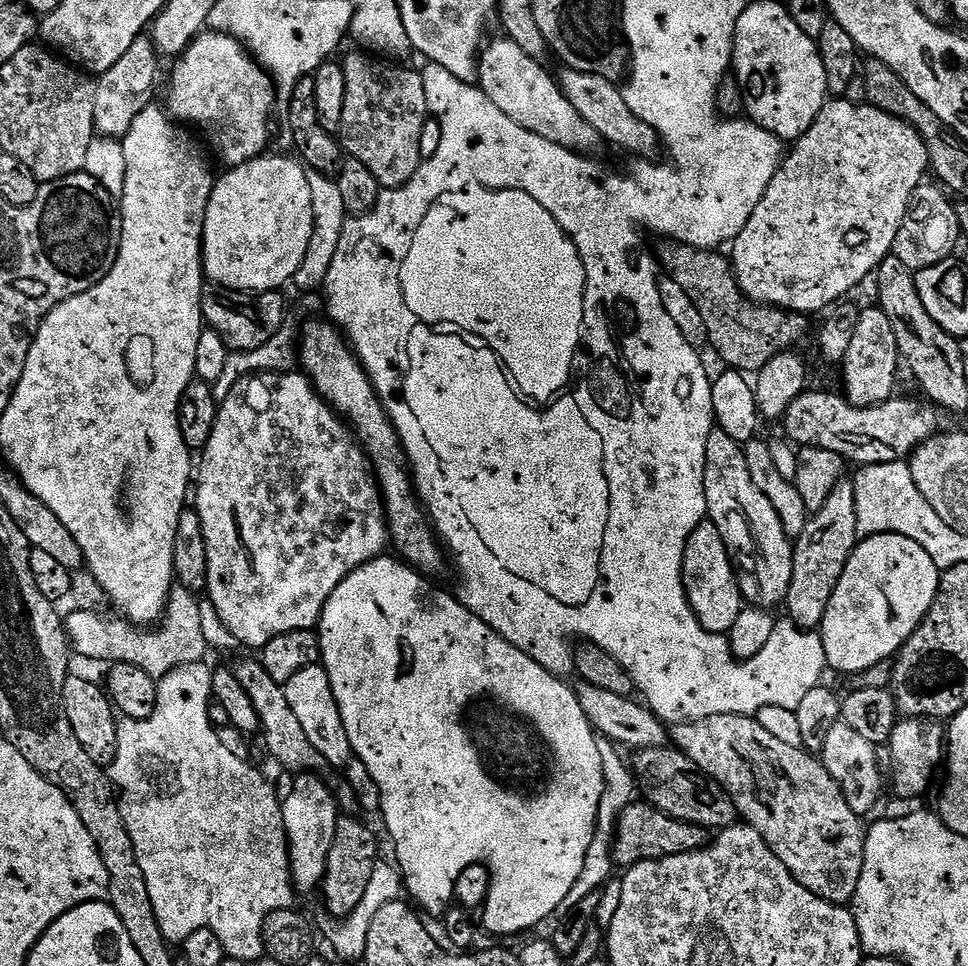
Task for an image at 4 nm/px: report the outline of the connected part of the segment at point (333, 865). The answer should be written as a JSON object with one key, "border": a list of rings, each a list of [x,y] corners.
{"border":[[[341,815],[334,830],[334,842],[330,846],[330,858],[326,858],[326,874],[322,885],[324,900],[328,903],[327,911],[337,918],[348,918],[366,898],[366,890],[370,885],[378,865],[376,858],[376,836],[355,815]]]}

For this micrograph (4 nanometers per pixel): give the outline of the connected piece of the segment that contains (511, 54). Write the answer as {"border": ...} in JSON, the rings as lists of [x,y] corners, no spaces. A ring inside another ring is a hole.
{"border":[[[501,38],[492,44],[488,53],[485,51],[479,57],[478,86],[506,114],[506,118],[514,118],[518,126],[538,134],[542,138],[550,138],[550,142],[558,142],[564,148],[569,148],[581,154],[592,154],[596,147],[602,144],[598,130],[572,108],[567,91],[556,85],[556,80],[544,69],[539,60],[530,58],[512,40]]]}

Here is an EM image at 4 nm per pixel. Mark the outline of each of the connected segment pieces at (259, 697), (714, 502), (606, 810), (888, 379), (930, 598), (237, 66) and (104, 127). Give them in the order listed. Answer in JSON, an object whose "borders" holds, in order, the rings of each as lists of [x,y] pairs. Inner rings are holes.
{"borders":[[[[257,659],[246,660],[234,668],[238,682],[246,690],[247,697],[254,703],[254,710],[260,717],[260,736],[269,754],[286,770],[292,774],[322,774],[327,771],[326,758],[310,743],[310,738],[303,733],[299,719],[295,717],[290,702],[286,699],[283,685],[270,677],[261,661]],[[324,771],[324,772],[323,772]]],[[[713,427],[710,438],[706,438],[706,474],[704,475],[704,489],[706,490],[706,506],[708,507],[708,516],[710,523],[718,526],[718,534],[722,534],[722,542],[726,542],[726,550],[728,555],[732,557],[733,565],[736,569],[736,580],[740,583],[740,595],[744,597],[749,605],[762,608],[765,610],[775,609],[775,604],[783,605],[788,598],[788,591],[790,590],[790,582],[794,574],[794,562],[792,561],[792,549],[794,547],[793,541],[786,534],[786,530],[782,526],[782,520],[779,517],[778,510],[774,510],[774,506],[770,504],[768,497],[762,495],[758,486],[754,484],[754,479],[751,478],[750,469],[746,466],[746,458],[744,457],[744,449],[738,442],[734,442],[734,438],[730,438],[730,434],[726,434],[721,428]],[[756,511],[760,516],[759,524],[766,528],[768,527],[768,537],[760,538],[757,528],[754,526],[752,519],[756,516]]],[[[597,739],[598,755],[602,758],[602,802],[598,802],[598,814],[596,815],[596,829],[594,838],[590,842],[590,850],[586,850],[586,862],[582,862],[582,874],[578,874],[578,882],[574,882],[570,894],[562,902],[560,912],[569,914],[578,906],[578,902],[585,899],[588,894],[600,892],[604,885],[613,879],[614,861],[612,859],[612,845],[616,834],[616,824],[620,820],[621,814],[626,810],[626,806],[633,803],[638,796],[638,787],[633,770],[629,761],[620,757],[621,749],[610,740]]],[[[879,306],[860,308],[858,326],[855,327],[854,338],[851,339],[850,350],[842,363],[844,370],[843,395],[848,403],[856,408],[869,408],[893,399],[896,388],[896,375],[902,370],[902,359],[899,352],[898,338],[889,318]]],[[[883,532],[875,538],[859,541],[844,571],[844,579],[838,582],[836,595],[830,598],[830,606],[826,606],[826,618],[818,629],[831,671],[843,674],[864,672],[882,659],[895,657],[910,634],[914,634],[916,627],[926,618],[938,594],[942,572],[931,560],[930,554],[923,555],[916,547],[914,541],[893,532]]],[[[205,30],[193,40],[175,64],[172,85],[168,88],[167,111],[177,121],[187,122],[193,129],[201,128],[208,135],[209,142],[216,147],[217,154],[225,160],[225,165],[245,164],[257,156],[265,155],[268,131],[272,128],[272,107],[277,107],[278,95],[272,76],[255,56],[233,36],[227,36],[225,32]]],[[[147,35],[137,38],[126,54],[105,72],[99,73],[96,80],[96,105],[94,122],[96,131],[104,138],[123,138],[134,126],[134,118],[142,114],[153,103],[152,95],[156,92],[156,79],[160,76],[162,57],[156,51],[156,45]]]]}

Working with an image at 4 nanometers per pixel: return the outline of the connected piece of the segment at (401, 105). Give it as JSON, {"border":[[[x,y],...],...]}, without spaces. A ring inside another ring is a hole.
{"border":[[[355,51],[342,60],[346,74],[346,107],[342,110],[342,126],[338,136],[342,141],[343,151],[351,159],[362,162],[362,166],[366,166],[366,170],[370,170],[370,174],[378,178],[381,189],[401,188],[403,184],[410,182],[410,178],[414,178],[425,159],[422,154],[422,130],[430,119],[430,113],[426,102],[424,77],[419,71],[396,68],[400,66],[385,62],[375,55]]]}

